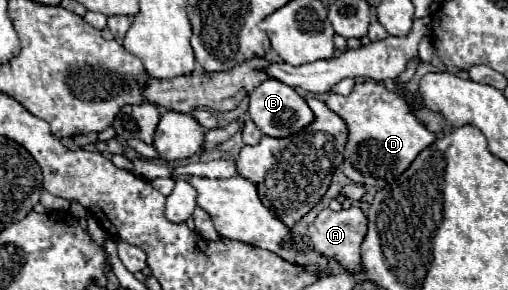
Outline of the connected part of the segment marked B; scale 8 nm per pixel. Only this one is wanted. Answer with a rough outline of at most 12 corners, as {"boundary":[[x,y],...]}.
{"boundary":[[266,79],[248,113],[262,135],[290,137],[314,121],[292,87]]}

